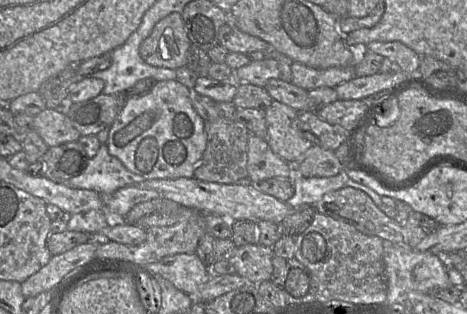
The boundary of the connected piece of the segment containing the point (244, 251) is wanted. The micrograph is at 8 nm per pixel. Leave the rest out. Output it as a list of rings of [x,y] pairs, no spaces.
[[[248,244],[237,247],[234,255],[229,259],[229,262],[235,267],[236,273],[252,284],[258,284],[265,280],[270,280],[273,273],[273,249],[260,244]]]

